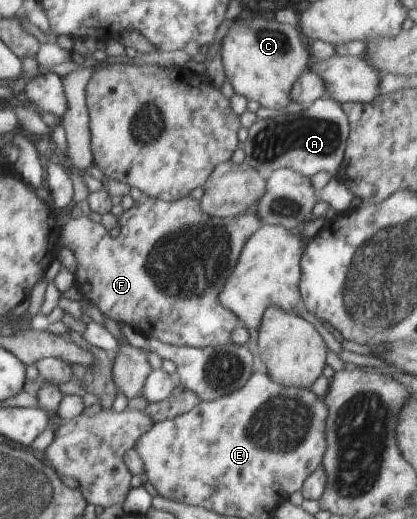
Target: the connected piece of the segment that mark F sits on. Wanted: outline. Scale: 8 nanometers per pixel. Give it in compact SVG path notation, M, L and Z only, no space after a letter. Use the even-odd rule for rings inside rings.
M191 196L173 202L146 198L124 210L119 219L118 237L112 237L101 223L95 223L86 215L70 218L61 227L61 236L64 247L69 247L76 256L74 287L104 316L117 322L124 321L142 335L156 337L164 344L192 348L234 344L232 329L238 325L238 317L220 305L218 293L234 273L244 244L263 223L254 210L239 216L218 218L204 213L199 205L200 201Z

